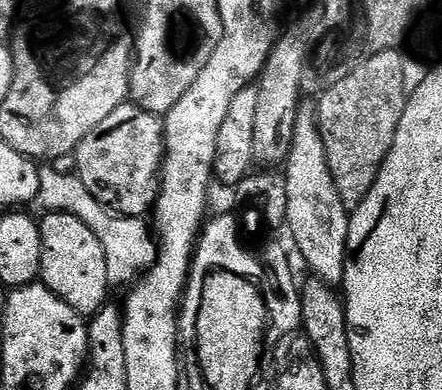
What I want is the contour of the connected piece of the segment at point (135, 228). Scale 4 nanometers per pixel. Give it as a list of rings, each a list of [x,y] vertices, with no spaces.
[[[47,164],[40,169],[38,205],[43,205],[42,209],[49,214],[77,216],[77,220],[81,220],[81,224],[85,224],[85,228],[89,228],[89,232],[93,232],[93,236],[97,236],[97,240],[101,240],[101,248],[105,248],[107,280],[112,287],[119,286],[122,282],[134,283],[140,273],[139,268],[143,265],[146,267],[149,262],[149,258],[139,254],[139,250],[143,250],[147,246],[143,237],[146,236],[147,230],[149,234],[148,223],[146,226],[143,218],[117,216],[114,210],[108,210],[107,207],[101,205],[93,196],[93,192],[89,192],[89,188],[85,188],[85,184],[81,184],[78,174],[74,172],[66,174],[65,171],[58,170],[55,166],[58,165]]]

